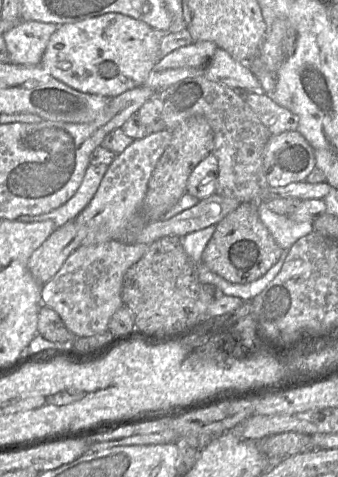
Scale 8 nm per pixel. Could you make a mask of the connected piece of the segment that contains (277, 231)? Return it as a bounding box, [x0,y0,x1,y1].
[259,201,314,250]

